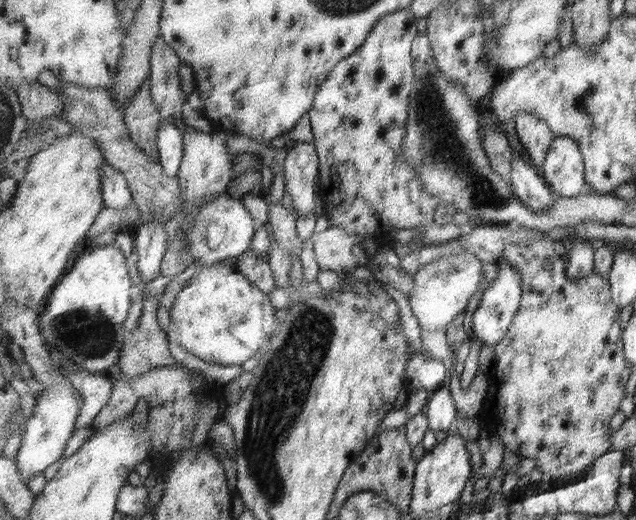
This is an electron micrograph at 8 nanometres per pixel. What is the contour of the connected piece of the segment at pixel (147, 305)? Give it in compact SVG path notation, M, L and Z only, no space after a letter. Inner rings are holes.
M146 298L143 304L143 311L139 317L138 325L132 329L120 349L120 361L118 365L123 375L127 379L148 373L159 367L168 367L170 365L181 365L175 356L172 355L171 343L168 341L166 331L162 329L158 321L158 307L160 307L160 298Z

